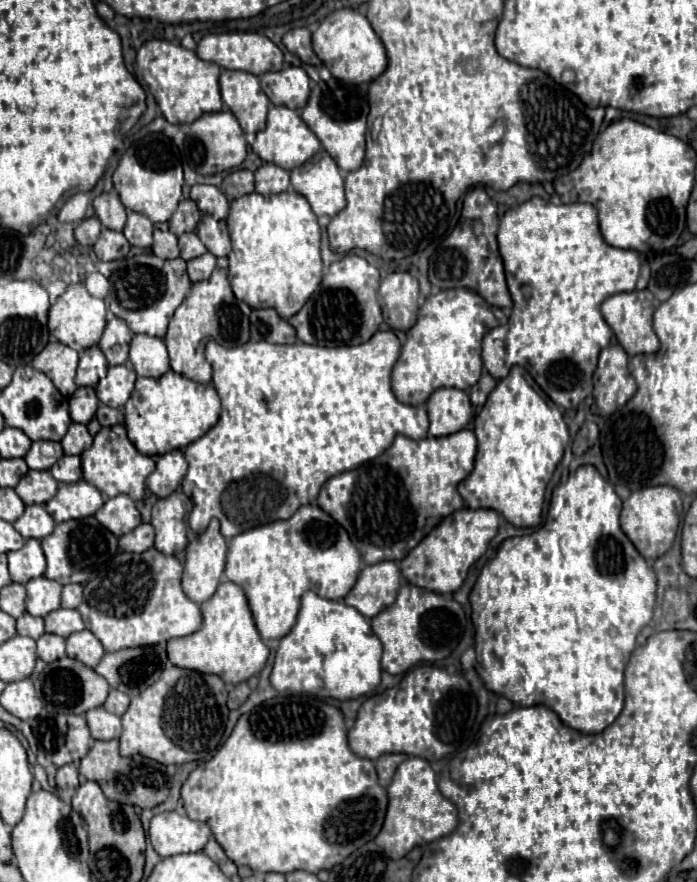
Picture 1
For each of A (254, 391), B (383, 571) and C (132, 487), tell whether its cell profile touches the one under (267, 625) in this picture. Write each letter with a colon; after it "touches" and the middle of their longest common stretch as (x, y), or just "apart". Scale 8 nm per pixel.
A: touches (273, 521)
B: touches (354, 583)
C: apart

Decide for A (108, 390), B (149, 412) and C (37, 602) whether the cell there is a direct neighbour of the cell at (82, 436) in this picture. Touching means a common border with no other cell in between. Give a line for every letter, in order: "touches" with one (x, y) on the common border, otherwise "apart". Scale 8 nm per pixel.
A: apart
B: apart
C: apart

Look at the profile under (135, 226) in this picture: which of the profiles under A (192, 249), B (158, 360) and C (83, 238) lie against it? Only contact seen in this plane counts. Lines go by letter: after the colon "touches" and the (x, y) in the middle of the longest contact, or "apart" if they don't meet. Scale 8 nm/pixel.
A: apart
B: apart
C: apart

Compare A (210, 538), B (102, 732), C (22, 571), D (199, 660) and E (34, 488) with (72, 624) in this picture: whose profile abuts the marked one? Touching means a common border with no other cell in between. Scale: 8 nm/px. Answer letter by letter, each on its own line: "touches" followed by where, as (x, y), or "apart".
A: apart
B: apart
C: apart
D: apart
E: apart

